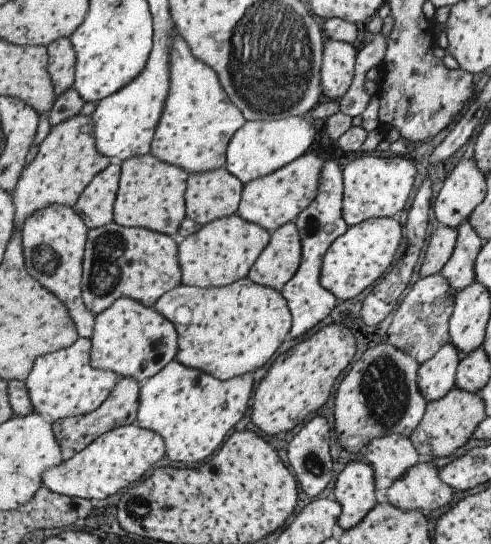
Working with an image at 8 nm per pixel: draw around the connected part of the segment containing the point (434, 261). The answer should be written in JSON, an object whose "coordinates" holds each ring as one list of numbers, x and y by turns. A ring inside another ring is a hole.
{"coordinates":[[441,225,433,230,429,242,426,242,427,252,425,252,425,258,421,264,421,277,441,274,442,268,453,254,457,236,456,230,447,226]]}

